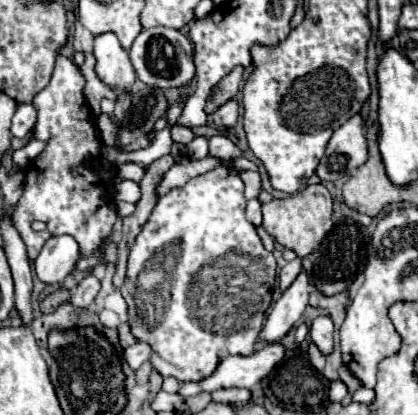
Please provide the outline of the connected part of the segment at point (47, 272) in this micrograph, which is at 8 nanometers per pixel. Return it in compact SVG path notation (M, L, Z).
M69 235L51 237L41 249L39 257L35 259L35 273L43 283L55 285L61 283L73 271L77 259L79 245L73 237Z

